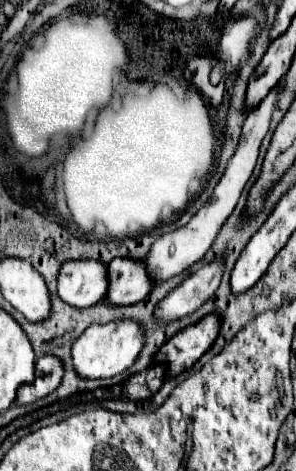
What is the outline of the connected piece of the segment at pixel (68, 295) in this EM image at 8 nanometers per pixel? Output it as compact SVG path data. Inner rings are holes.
M97 259L67 261L57 281L59 297L73 307L91 307L107 295L107 265Z

